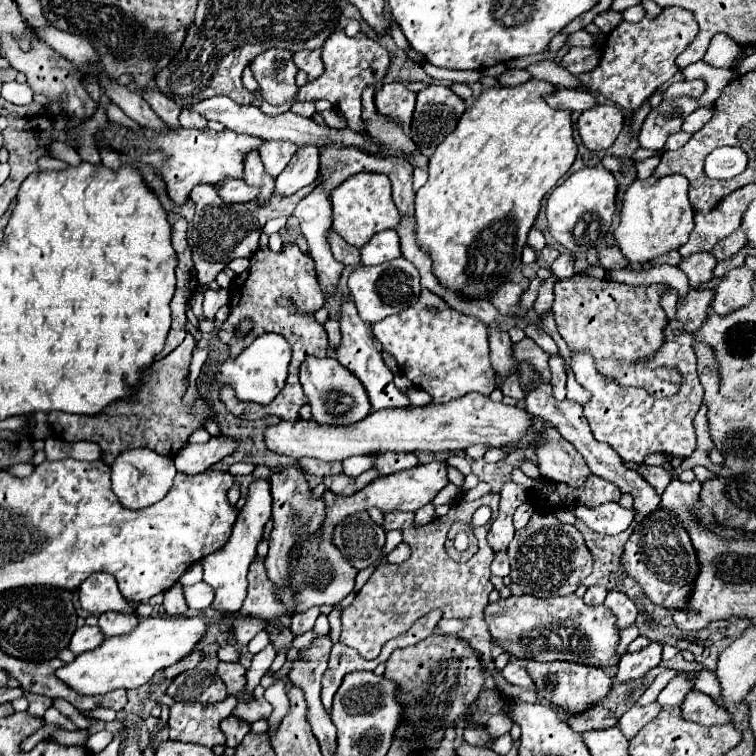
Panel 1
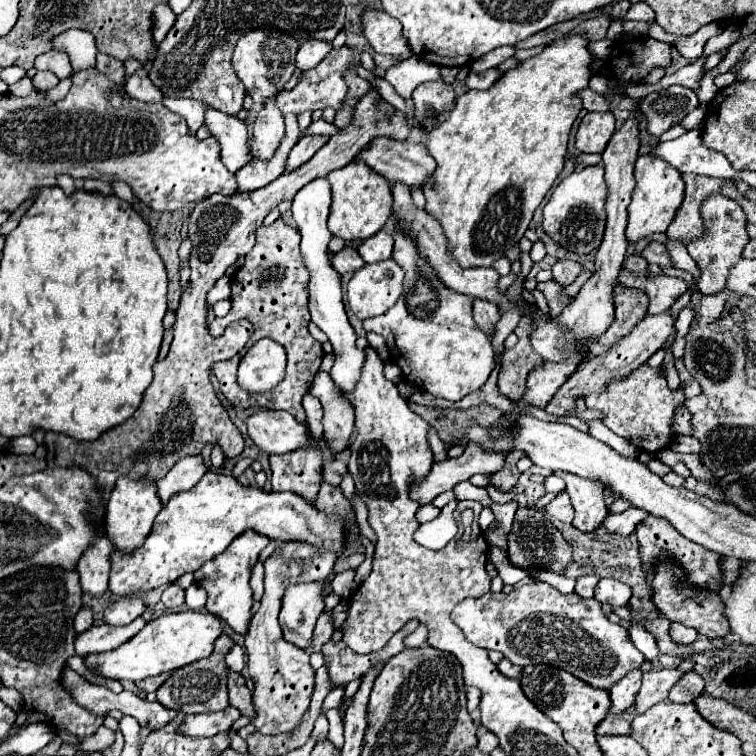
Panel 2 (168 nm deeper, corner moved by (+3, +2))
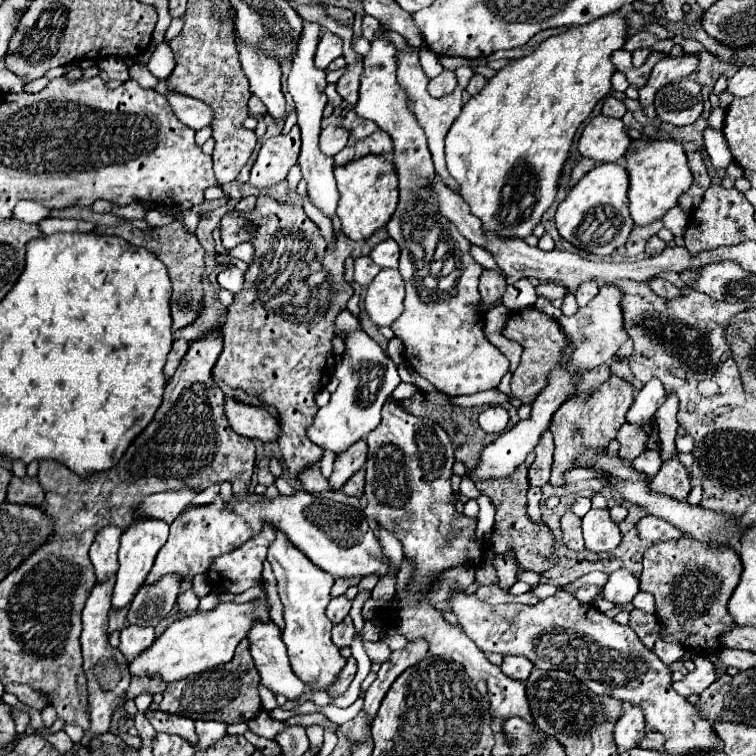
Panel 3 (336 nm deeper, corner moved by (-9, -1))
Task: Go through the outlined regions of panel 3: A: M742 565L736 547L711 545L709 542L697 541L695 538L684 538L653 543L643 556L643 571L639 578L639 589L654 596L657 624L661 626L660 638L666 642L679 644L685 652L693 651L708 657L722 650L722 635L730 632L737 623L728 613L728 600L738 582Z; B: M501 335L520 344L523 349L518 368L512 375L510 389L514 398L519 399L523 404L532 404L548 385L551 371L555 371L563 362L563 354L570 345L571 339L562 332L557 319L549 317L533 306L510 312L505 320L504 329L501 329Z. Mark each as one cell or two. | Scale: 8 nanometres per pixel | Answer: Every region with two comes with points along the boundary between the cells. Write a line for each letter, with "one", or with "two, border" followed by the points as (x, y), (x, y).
A: one
B: one

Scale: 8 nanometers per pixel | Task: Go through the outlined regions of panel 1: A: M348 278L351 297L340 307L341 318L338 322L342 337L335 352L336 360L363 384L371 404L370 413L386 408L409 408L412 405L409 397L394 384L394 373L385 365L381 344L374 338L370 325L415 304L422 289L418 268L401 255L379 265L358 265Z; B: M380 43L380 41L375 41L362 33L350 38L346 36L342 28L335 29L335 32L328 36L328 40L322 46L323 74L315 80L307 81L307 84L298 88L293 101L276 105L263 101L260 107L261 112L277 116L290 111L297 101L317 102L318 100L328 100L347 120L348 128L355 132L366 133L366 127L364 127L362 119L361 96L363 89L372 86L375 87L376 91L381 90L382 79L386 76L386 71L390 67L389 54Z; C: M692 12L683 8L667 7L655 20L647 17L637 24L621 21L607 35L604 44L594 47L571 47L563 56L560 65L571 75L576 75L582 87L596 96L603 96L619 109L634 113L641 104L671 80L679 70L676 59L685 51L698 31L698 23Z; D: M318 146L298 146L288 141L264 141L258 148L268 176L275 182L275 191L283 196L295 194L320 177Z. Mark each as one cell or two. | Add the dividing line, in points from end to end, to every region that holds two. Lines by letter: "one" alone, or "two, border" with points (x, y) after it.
A: two, border (350, 297), (358, 314), (369, 325)
B: one
C: two, border (602, 46), (598, 63), (589, 71), (576, 75)
D: two, border (298, 146), (283, 169), (273, 178)

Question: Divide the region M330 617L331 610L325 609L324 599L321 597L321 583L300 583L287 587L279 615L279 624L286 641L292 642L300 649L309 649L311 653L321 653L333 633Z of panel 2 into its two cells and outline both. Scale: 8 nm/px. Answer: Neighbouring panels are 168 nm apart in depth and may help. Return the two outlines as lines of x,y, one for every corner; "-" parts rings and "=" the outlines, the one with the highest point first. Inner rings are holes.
321,583
290,585
282,598
279,624
286,641
300,649
309,649
313,630
325,609
=
324,609
322,614
320,614
318,620
316,621
310,645
311,653
321,653
324,644
327,644
327,642
331,640
330,638
333,633
333,625
330,623
330,617
331,610

